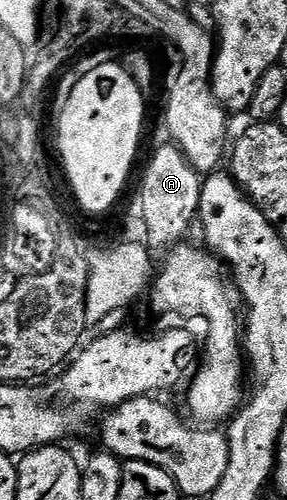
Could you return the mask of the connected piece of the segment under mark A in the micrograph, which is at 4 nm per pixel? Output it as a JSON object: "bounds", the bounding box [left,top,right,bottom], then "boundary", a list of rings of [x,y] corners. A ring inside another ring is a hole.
{"bounds":[139,145,202,248],"boundary":[[[176,145],[161,147],[149,159],[149,168],[141,179],[139,198],[144,206],[143,221],[147,223],[148,246],[172,248],[186,238],[193,219],[198,218],[202,176],[185,160]]]}

